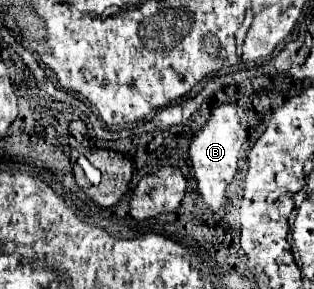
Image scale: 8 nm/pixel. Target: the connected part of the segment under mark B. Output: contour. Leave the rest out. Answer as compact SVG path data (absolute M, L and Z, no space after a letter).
M219 103L211 109L211 117L205 123L205 127L191 137L189 159L191 159L193 169L195 169L199 193L205 199L207 209L213 213L219 213L223 209L225 191L227 191L229 183L233 181L241 163L247 171L247 149L251 147L247 133L249 133L247 131L247 116L242 116L242 119L239 118L237 107L233 103Z

